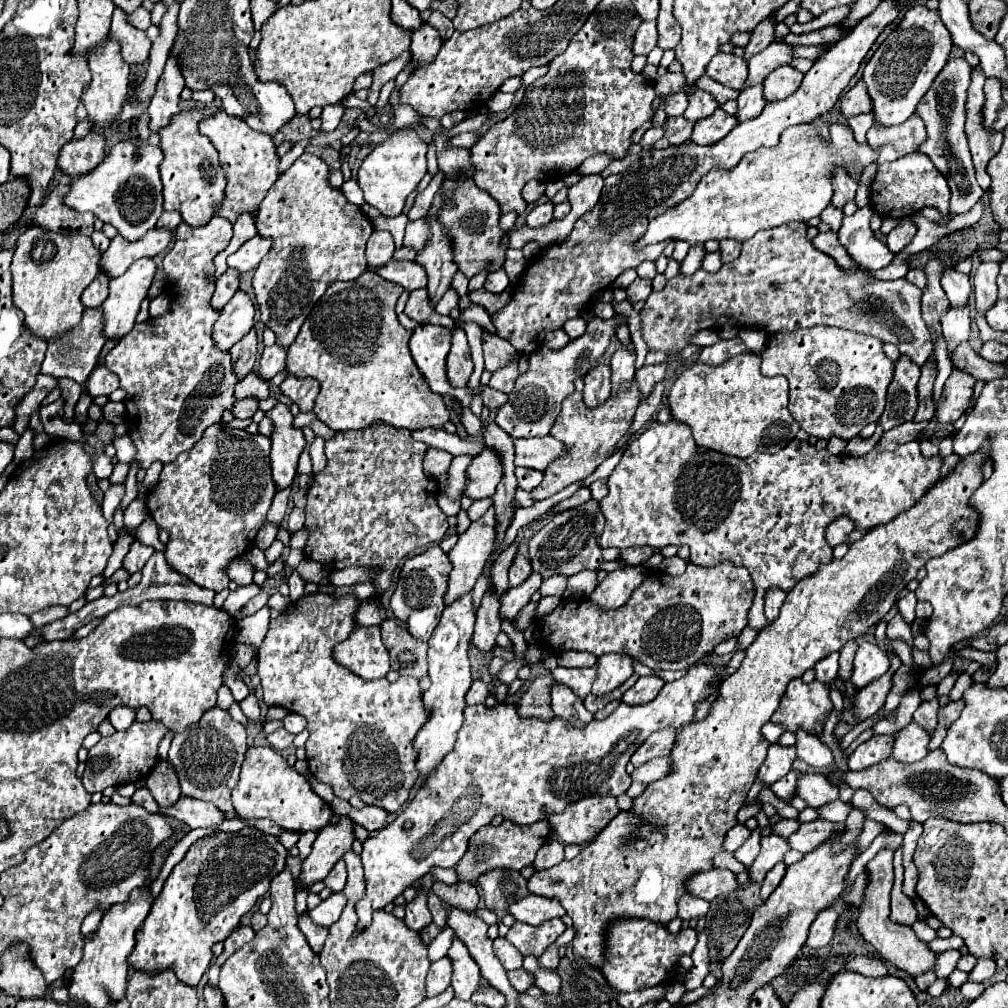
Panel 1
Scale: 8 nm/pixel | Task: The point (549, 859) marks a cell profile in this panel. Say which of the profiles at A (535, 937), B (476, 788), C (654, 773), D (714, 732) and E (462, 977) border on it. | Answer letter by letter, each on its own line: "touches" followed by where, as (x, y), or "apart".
A: apart
B: apart
C: apart
D: touches (551, 866)
E: apart

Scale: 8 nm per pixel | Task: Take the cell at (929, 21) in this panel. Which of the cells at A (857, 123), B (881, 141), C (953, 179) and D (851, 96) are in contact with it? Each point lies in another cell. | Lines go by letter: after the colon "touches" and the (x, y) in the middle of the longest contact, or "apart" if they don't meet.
A: touches (873, 118)
B: touches (895, 124)
C: touches (932, 83)
D: touches (868, 94)

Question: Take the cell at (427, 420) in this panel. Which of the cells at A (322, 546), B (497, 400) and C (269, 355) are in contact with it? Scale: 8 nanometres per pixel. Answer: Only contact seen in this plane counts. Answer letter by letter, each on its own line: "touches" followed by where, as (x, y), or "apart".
A: touches (373, 425)
B: apart
C: touches (286, 359)

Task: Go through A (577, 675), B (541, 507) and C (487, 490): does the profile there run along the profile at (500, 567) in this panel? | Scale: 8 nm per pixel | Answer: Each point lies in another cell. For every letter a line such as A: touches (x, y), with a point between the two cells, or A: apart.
A: apart
B: touches (503, 550)
C: apart

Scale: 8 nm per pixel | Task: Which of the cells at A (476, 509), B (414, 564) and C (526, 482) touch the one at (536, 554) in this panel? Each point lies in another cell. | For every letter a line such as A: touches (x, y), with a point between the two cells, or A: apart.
A: apart
B: apart
C: apart

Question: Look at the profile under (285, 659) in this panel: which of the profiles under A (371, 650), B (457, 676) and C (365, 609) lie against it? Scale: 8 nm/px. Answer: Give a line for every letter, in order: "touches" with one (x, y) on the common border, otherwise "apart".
A: touches (346, 666)
B: touches (417, 732)
C: touches (354, 614)

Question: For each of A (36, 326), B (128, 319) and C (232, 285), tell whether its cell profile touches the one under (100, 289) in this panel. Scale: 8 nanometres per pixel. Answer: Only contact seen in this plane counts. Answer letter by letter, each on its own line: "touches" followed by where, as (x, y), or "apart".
A: touches (85, 288)
B: touches (108, 292)
C: apart

